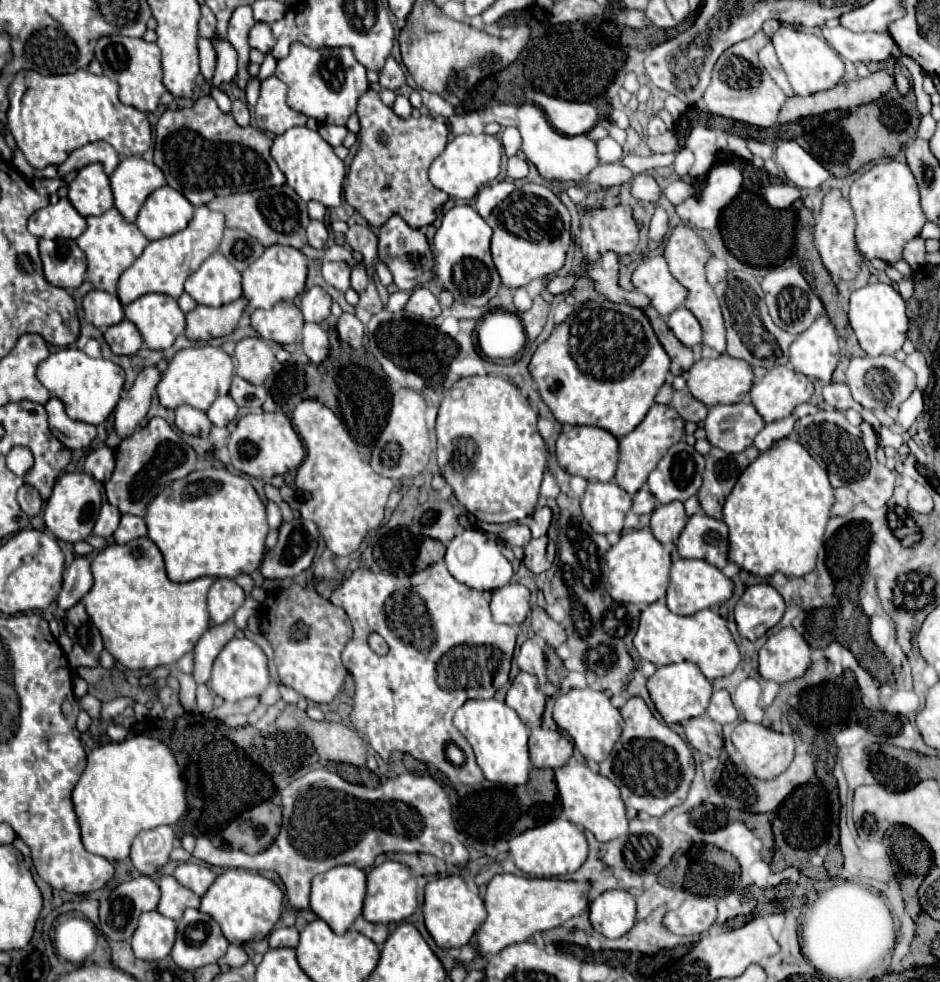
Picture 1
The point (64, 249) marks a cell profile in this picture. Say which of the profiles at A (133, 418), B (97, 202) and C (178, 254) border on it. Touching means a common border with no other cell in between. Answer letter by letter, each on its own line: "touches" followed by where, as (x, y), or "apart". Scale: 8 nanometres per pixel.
A: apart
B: apart
C: apart

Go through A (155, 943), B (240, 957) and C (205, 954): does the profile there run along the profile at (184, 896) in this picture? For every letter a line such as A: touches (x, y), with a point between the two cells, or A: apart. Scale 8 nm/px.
A: touches (166, 916)
B: apart
C: touches (184, 910)

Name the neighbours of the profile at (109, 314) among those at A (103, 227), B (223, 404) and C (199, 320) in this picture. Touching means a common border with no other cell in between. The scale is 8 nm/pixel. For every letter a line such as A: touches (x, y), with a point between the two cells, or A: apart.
A: touches (104, 291)
B: apart
C: apart

